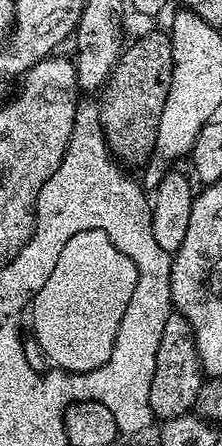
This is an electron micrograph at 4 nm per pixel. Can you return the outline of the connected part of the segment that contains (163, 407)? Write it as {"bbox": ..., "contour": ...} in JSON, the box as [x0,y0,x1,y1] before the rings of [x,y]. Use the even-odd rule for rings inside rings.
{"bbox":[149,313,204,420],"contour":[[[171,313],[161,333],[156,352],[156,371],[152,388],[149,389],[149,404],[155,417],[165,420],[189,413],[196,405],[199,390],[204,381],[204,371],[196,348],[194,329],[182,314]]]}

